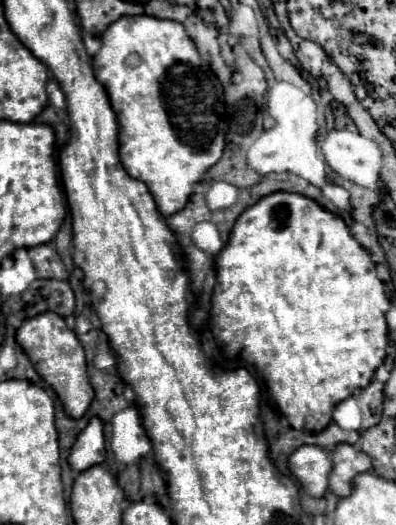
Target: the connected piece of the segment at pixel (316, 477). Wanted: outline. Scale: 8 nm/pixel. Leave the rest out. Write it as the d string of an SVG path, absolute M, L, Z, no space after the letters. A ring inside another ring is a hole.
M303 445L289 457L293 477L311 497L323 497L327 491L327 477L331 471L329 455L317 445Z

